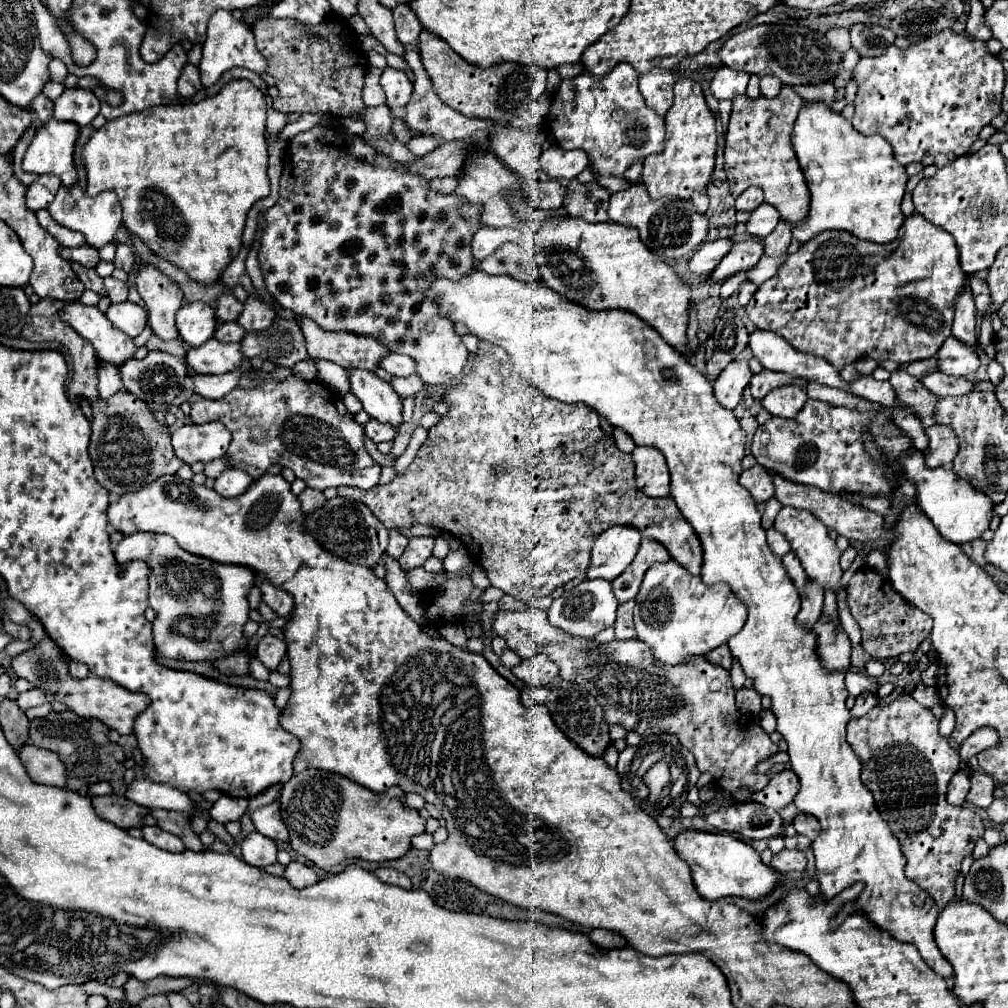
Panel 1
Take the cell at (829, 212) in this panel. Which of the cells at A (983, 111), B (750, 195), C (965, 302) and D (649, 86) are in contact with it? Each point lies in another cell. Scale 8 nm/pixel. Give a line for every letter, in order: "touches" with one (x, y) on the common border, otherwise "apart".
A: touches (881, 137)
B: apart
C: apart
D: apart

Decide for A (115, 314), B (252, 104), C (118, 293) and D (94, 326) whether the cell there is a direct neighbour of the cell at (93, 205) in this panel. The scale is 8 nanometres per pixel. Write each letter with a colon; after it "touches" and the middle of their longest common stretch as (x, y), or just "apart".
A: apart
B: touches (116, 196)
C: apart
D: apart

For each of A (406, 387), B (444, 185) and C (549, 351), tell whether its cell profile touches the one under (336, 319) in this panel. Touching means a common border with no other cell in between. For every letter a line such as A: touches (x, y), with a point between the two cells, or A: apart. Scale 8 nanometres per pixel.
A: touches (421, 377)
B: touches (436, 192)
C: touches (437, 276)

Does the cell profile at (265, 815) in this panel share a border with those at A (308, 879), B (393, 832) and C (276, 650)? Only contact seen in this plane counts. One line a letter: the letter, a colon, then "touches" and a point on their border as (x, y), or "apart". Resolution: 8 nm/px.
A: apart
B: touches (282, 821)
C: apart

